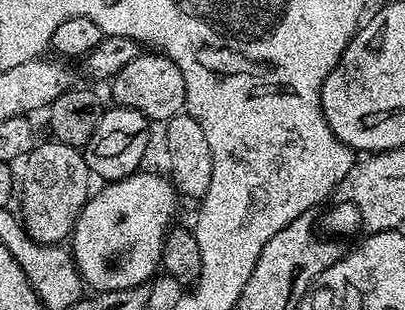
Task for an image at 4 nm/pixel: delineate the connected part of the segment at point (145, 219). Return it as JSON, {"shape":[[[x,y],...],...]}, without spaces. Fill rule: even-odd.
{"shape":[[[136,171],[90,194],[69,238],[71,256],[92,290],[121,292],[148,284],[163,260],[163,238],[175,213],[175,186],[159,173]]]}

